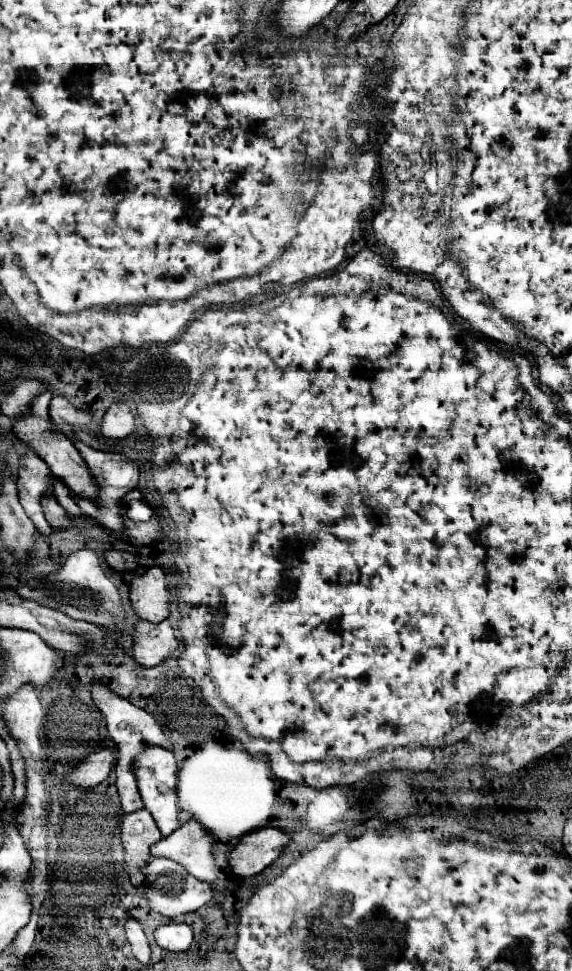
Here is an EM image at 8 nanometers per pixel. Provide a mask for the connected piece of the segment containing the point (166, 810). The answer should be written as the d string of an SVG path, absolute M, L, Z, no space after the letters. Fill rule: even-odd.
M144 749L140 757L134 757L134 775L138 777L138 789L144 801L144 807L152 813L160 833L166 837L174 829L180 827L178 821L178 797L176 797L176 781L178 781L178 767L172 751L168 749Z

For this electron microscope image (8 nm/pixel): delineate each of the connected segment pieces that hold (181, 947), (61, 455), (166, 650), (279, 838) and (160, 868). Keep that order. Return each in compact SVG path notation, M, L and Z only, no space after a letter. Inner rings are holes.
M168 923L168 925L160 925L154 931L154 939L156 943L166 949L166 951L186 951L192 945L192 927L186 923Z
M42 391L34 399L34 405L30 405L30 409L34 409L34 413L30 413L30 417L16 417L16 419L12 419L12 433L20 441L24 441L28 447L32 447L48 463L48 467L54 473L54 477L62 479L72 493L78 493L82 497L92 497L94 499L98 495L98 487L94 485L88 467L84 467L86 463L82 461L82 457L76 451L76 447L72 445L72 441L64 433L58 433L58 429L54 429L54 425L50 425L50 415L48 415L50 397L52 397L50 391Z
M168 619L156 625L148 621L138 621L132 629L132 637L132 657L142 667L154 667L162 663L170 653L178 649L178 639Z
M260 829L248 833L230 851L228 863L238 877L252 877L266 869L284 849L290 837L278 829Z
M152 857L142 867L142 873L146 877L146 897L148 897L150 909L154 909L156 913L160 913L168 919L196 911L212 899L212 887L204 881L198 881L190 873L186 873L182 869L182 865L178 865L176 861L170 861L170 859L164 859L164 857Z

